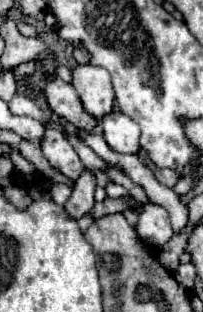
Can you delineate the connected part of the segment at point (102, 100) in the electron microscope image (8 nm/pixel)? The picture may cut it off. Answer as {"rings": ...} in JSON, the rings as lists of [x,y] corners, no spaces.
{"rings":[[[84,64],[78,66],[72,74],[74,74],[74,88],[84,102],[84,108],[92,116],[102,118],[104,114],[112,112],[114,88],[108,70],[94,64]]]}

